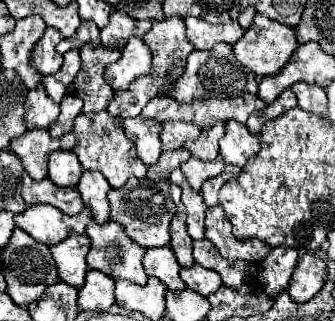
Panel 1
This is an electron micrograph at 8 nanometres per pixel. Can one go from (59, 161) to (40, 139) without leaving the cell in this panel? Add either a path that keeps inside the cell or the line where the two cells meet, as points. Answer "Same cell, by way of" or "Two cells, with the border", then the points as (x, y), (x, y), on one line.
Two cells, with the border (47, 177), (48, 162), (49, 157), (52, 155), (52, 152), (62, 150), (74, 151)

